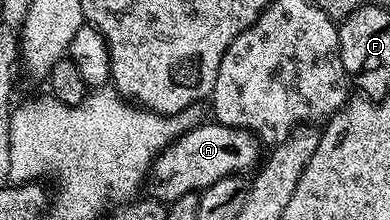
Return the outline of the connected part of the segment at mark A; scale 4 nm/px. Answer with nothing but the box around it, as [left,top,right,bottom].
[148,121,262,203]

